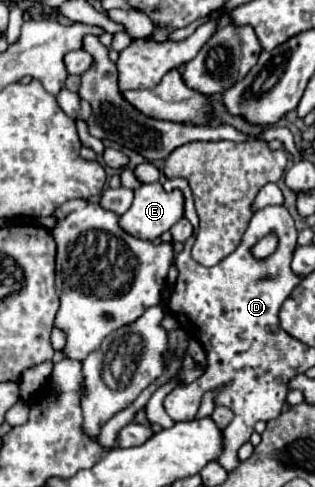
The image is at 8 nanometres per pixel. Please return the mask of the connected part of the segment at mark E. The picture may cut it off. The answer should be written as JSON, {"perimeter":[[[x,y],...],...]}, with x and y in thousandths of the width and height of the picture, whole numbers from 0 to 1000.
{"perimeter":[[[508,374],[489,378],[451,378],[438,390],[425,390],[425,415],[406,435],[381,444],[381,468],[406,480],[451,489],[451,493],[489,493],[514,476],[540,472],[584,439],[584,402],[571,390],[527,394]]]}

